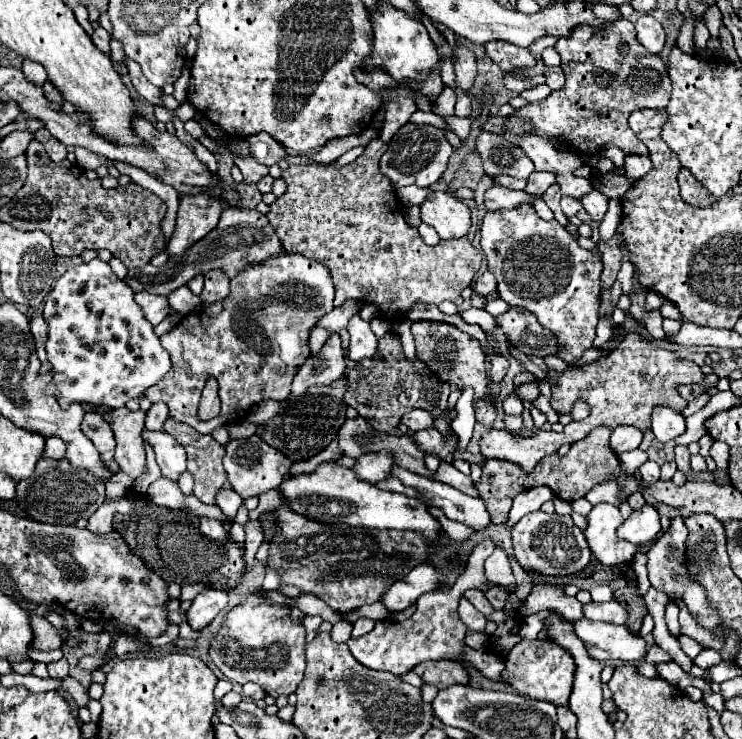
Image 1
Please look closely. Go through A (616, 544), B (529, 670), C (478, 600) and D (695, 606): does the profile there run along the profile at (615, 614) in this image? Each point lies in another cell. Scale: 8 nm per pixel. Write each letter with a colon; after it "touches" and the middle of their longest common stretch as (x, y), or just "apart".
A: apart
B: apart
C: apart
D: apart

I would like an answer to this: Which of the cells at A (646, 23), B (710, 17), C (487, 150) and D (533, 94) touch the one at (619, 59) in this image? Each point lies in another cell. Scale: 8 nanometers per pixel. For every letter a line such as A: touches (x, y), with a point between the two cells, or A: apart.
A: touches (640, 42)
B: apart
C: touches (508, 139)
D: touches (542, 98)

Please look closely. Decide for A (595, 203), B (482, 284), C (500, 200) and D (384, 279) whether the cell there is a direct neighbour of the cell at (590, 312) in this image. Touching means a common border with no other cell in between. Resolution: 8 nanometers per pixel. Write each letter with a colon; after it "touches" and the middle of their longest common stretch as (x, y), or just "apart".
A: apart
B: touches (493, 278)
C: touches (510, 208)
D: touches (481, 251)

